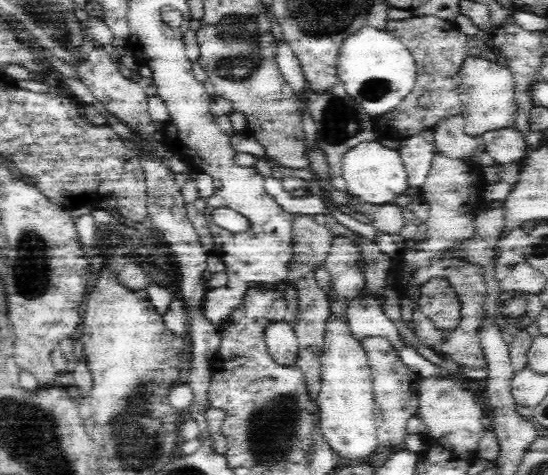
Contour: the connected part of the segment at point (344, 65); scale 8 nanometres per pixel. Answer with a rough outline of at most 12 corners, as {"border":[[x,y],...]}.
{"border":[[397,35],[343,39],[337,77],[367,115],[413,91],[417,63]]}

